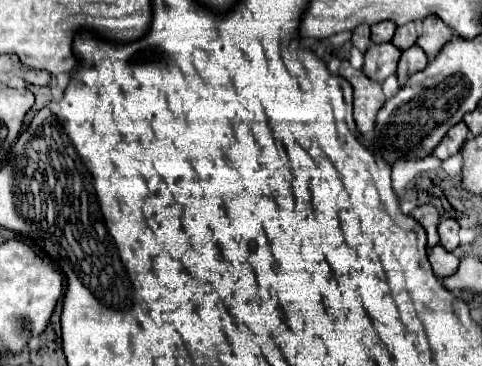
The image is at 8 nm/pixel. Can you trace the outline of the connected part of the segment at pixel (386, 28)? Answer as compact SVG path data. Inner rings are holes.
M382 22L382 24L372 26L372 42L374 42L374 44L390 42L392 36L394 36L394 30L396 30L396 26L390 24L390 22Z

